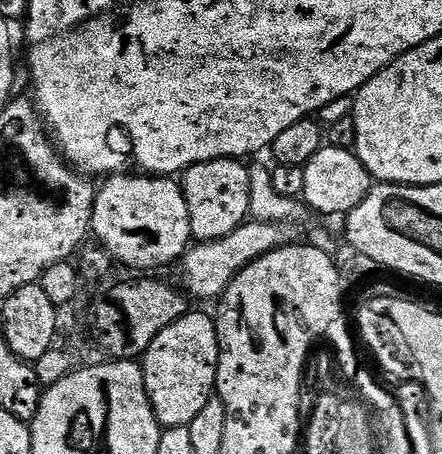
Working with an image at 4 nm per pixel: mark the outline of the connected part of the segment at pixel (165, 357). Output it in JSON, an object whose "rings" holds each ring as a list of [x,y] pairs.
{"rings":[[[190,310],[151,342],[143,357],[145,385],[158,422],[165,428],[184,428],[207,406],[217,387],[219,342],[212,315]]]}

